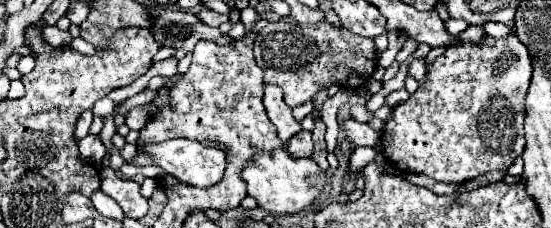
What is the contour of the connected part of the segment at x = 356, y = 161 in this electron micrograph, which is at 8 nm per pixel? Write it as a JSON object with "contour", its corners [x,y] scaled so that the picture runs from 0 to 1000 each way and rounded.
{"contour":[[[646,645],[635,684],[637,785],[641,803],[648,798],[648,750],[675,702],[679,702],[682,667],[677,645]]]}

